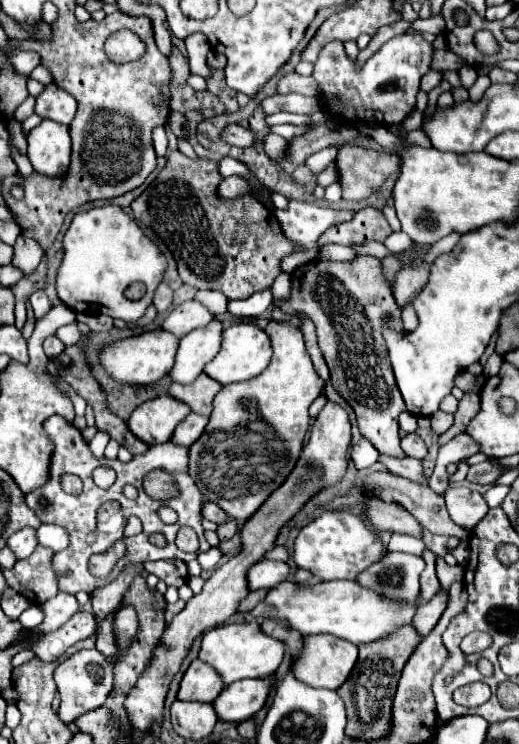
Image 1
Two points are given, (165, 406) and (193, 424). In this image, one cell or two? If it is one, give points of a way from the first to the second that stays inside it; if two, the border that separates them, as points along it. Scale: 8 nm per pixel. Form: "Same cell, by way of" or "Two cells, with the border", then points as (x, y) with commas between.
Two cells, with the border (171, 440), (172, 435), (176, 430), (176, 427), (192, 412)

